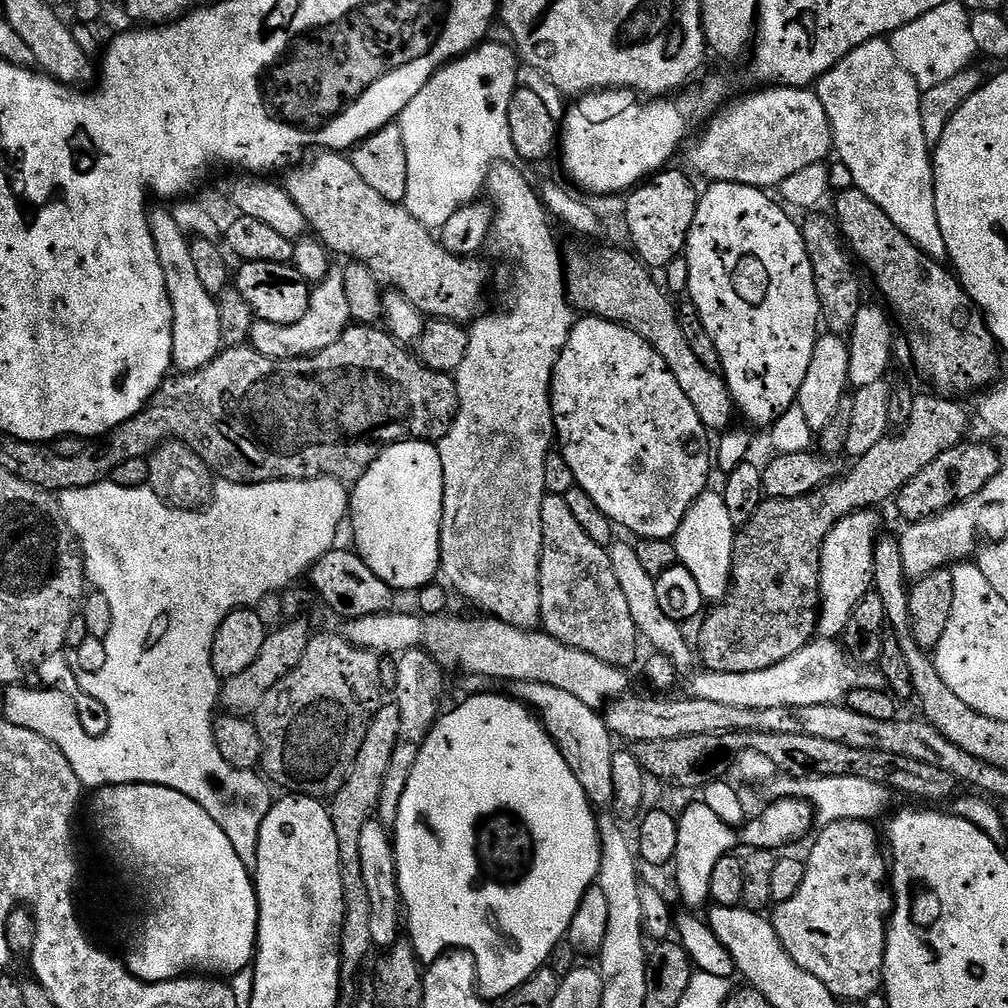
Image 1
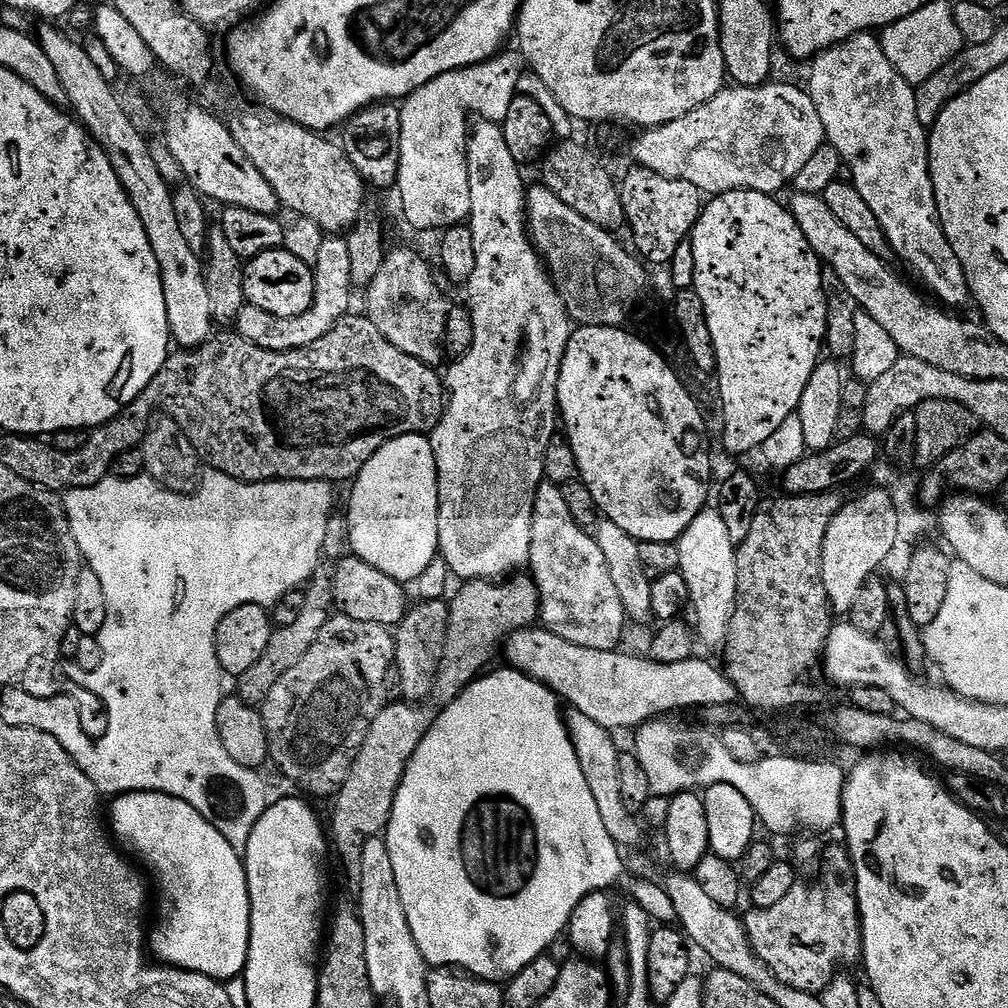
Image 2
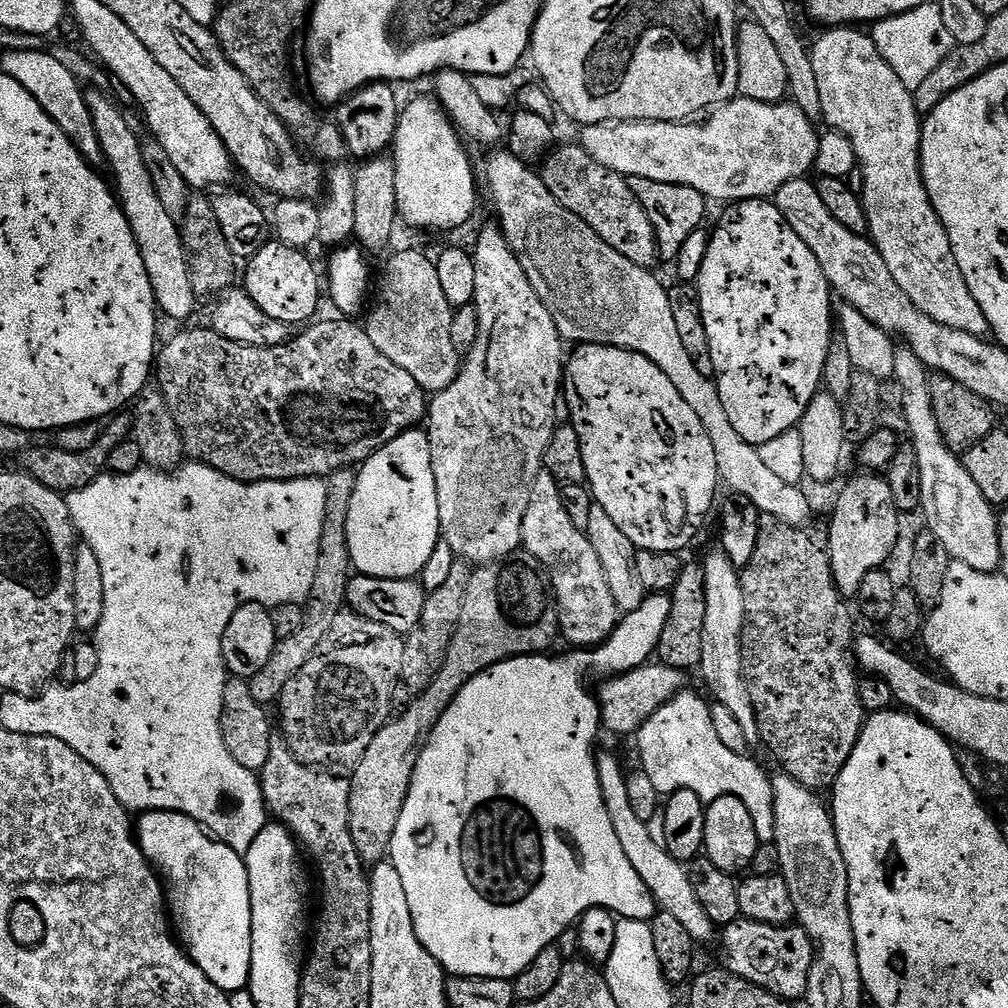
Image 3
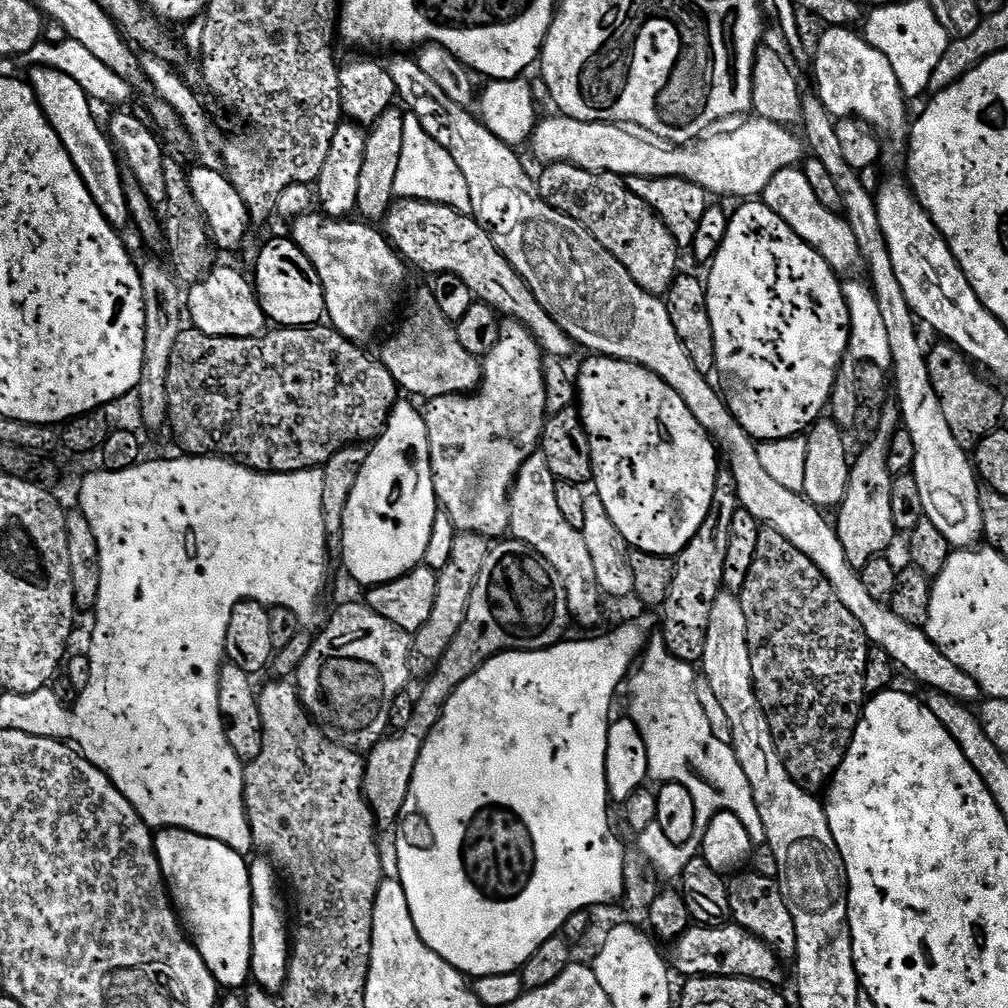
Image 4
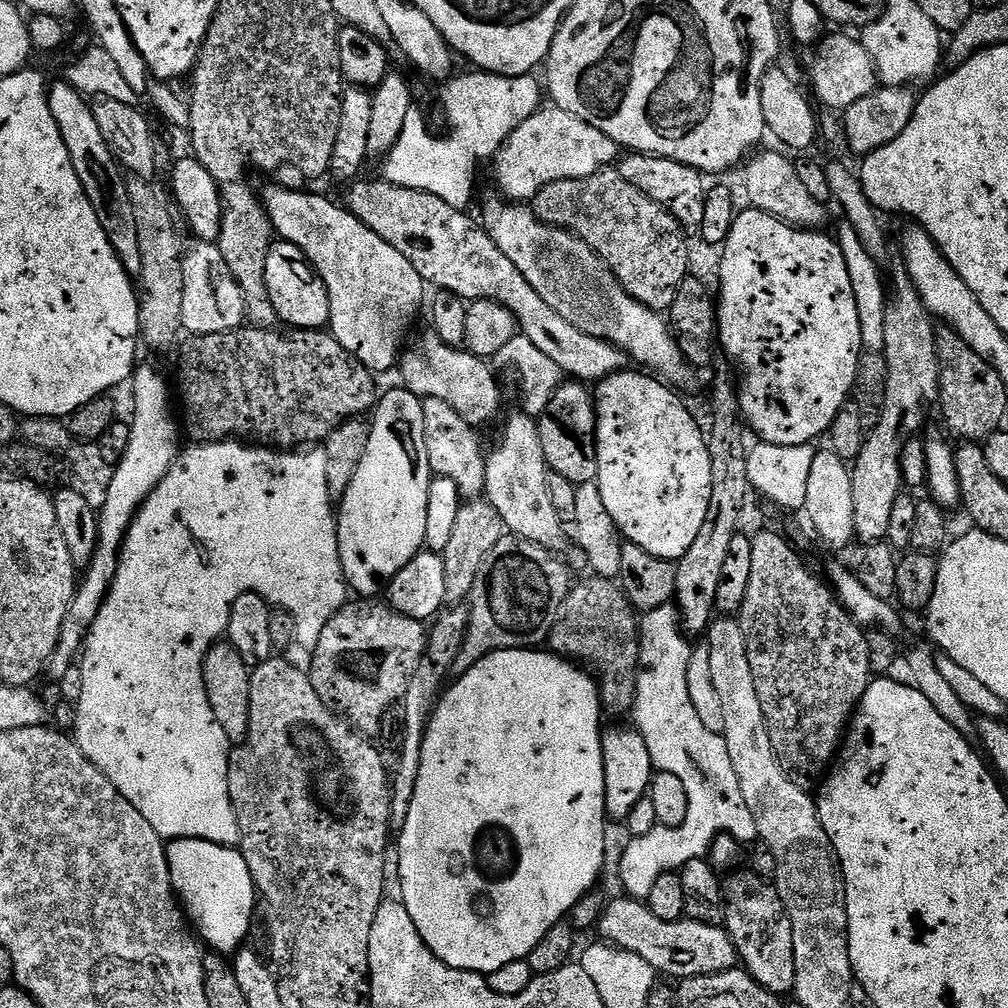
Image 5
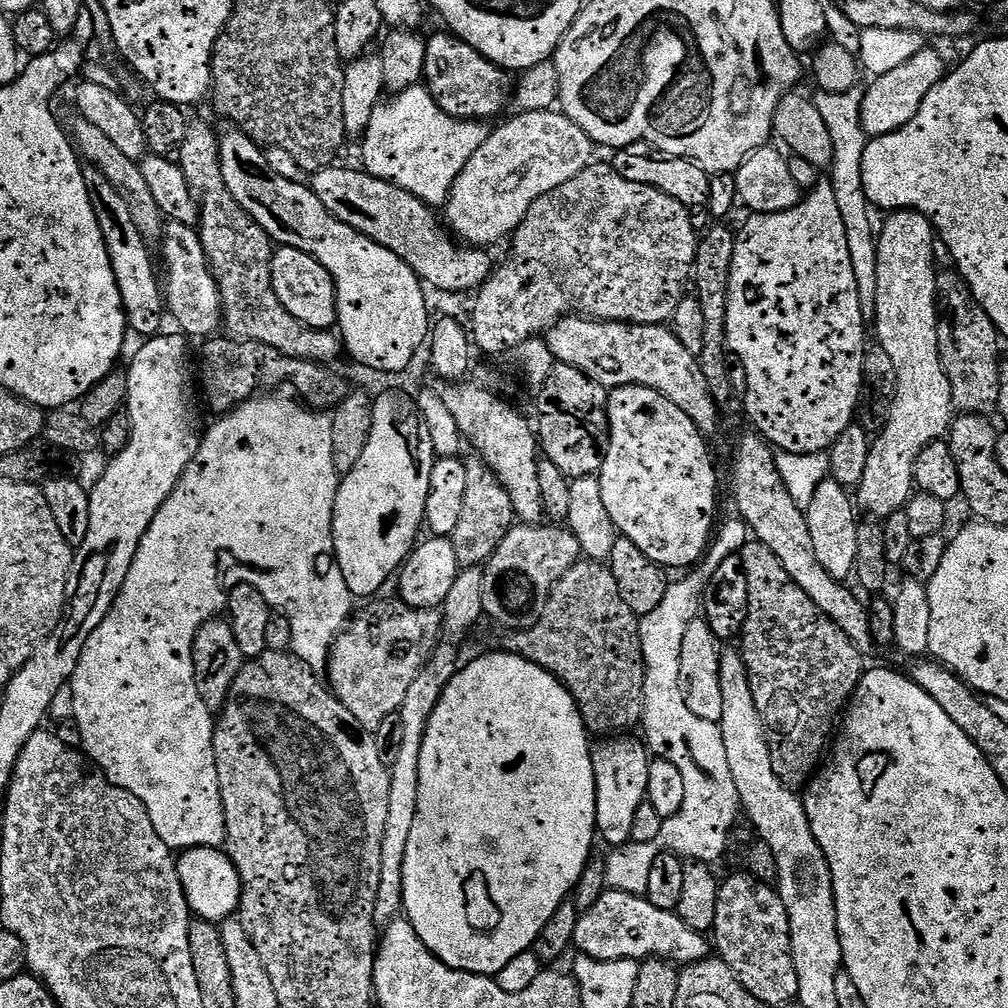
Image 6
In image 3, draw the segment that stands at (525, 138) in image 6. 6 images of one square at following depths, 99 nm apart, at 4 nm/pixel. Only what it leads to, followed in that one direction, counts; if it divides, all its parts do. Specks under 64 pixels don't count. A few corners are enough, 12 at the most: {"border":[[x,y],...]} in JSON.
{"border":[[740,96],[699,122],[590,124],[619,176],[712,202],[772,198],[813,171],[797,104]]}

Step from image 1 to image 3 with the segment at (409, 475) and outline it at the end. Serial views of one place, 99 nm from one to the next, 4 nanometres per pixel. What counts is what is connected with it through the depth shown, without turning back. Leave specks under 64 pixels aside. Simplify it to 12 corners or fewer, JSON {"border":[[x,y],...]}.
{"border":[[409,430],[359,465],[346,518],[362,576],[458,563],[441,540],[428,434]]}

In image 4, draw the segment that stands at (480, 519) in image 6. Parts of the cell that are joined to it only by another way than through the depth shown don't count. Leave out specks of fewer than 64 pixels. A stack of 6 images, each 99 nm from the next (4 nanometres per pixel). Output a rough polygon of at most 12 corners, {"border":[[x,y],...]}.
{"border":[[476,532],[454,538],[434,610],[412,636],[413,677],[431,676],[466,622],[488,557]]}

